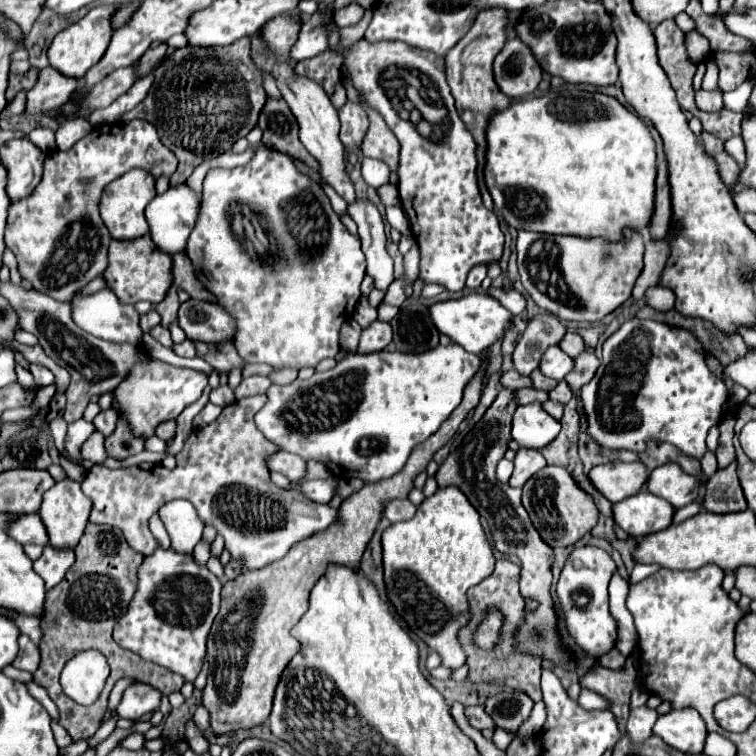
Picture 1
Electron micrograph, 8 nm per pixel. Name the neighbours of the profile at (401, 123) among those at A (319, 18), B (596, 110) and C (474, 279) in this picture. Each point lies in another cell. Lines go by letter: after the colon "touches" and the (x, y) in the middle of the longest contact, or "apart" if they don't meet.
A: touches (326, 34)
B: touches (499, 215)
C: touches (470, 270)

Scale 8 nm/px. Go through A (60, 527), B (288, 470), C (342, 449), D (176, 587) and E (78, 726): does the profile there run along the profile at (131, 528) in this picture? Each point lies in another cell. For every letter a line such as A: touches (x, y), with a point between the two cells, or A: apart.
A: touches (89, 497)
B: touches (266, 463)
C: touches (258, 429)
D: touches (153, 552)
E: touches (123, 535)

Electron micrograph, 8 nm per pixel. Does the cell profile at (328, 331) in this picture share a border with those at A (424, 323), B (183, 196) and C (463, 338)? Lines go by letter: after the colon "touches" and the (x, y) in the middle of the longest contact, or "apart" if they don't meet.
A: apart
B: touches (194, 224)
C: apart

